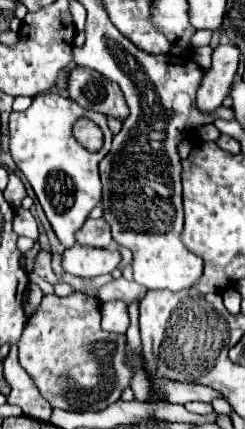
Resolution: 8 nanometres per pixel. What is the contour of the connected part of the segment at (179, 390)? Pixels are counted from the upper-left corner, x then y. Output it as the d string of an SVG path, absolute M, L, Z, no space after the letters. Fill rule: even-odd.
M78 291L68 297L44 295L38 311L24 327L24 333L18 341L18 355L20 365L34 379L42 397L46 397L52 407L64 411L102 411L116 403L122 391L132 383L134 367L130 361L140 361L150 385L154 385L154 389L170 403L210 403L214 397L222 397L218 391L204 385L150 377L144 355L132 355L128 351L126 335L108 333L100 327L100 301Z

